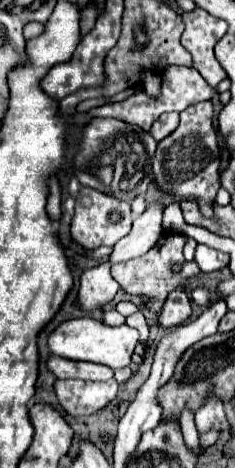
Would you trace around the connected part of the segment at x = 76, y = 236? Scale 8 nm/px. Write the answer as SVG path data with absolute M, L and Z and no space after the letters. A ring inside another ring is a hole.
M81 188L75 196L75 210L71 218L71 238L83 248L97 246L115 246L131 230L131 206L109 194L103 194L93 188Z

